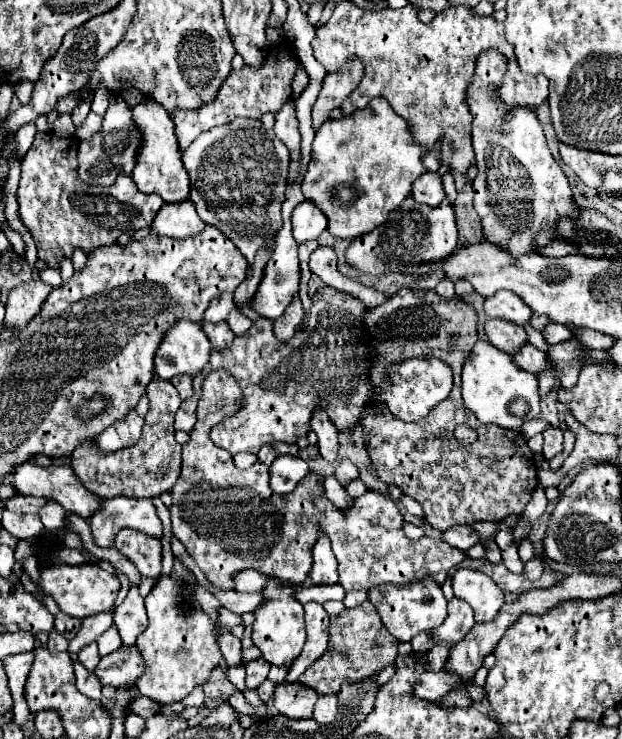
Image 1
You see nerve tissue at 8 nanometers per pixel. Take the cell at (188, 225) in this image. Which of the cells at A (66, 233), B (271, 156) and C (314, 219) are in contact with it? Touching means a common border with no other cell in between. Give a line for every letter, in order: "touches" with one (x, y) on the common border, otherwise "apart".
A: touches (156, 215)
B: touches (197, 212)
C: apart

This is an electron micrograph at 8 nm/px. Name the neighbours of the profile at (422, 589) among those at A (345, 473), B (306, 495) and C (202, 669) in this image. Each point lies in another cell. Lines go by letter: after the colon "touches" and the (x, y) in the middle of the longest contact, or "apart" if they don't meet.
A: apart
B: touches (407, 584)
C: apart

